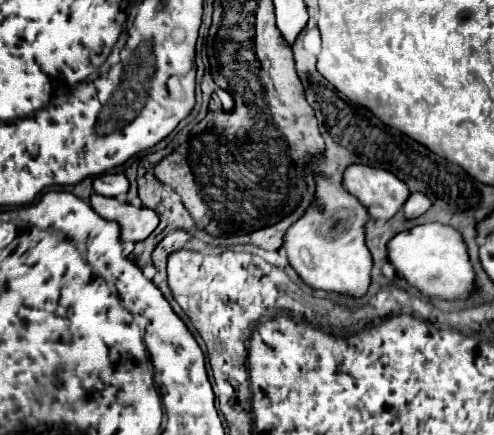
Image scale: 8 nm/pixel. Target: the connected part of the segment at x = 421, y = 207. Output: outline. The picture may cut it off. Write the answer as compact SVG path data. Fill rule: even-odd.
M412 193L408 197L408 201L404 203L404 217L406 219L416 219L420 215L424 215L430 209L430 199L424 193Z

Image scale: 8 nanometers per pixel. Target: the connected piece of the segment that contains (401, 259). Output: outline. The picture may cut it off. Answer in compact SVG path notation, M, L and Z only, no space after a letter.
M428 223L398 233L388 243L388 259L394 265L396 273L426 297L464 301L476 293L476 277L468 255L468 247L460 231L456 231L450 225Z

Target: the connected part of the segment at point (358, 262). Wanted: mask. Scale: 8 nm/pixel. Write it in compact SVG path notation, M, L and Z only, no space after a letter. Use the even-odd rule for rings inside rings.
M334 179L316 181L316 201L284 235L284 249L292 269L312 289L348 297L364 297L372 281L372 255L364 243L366 209Z

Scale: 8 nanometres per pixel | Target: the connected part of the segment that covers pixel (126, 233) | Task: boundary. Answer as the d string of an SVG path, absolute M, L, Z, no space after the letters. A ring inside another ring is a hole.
M92 195L90 197L92 209L108 221L116 221L120 225L120 239L130 243L146 241L152 231L158 227L158 215L152 209L146 207L132 207L128 203L122 203L112 197Z

